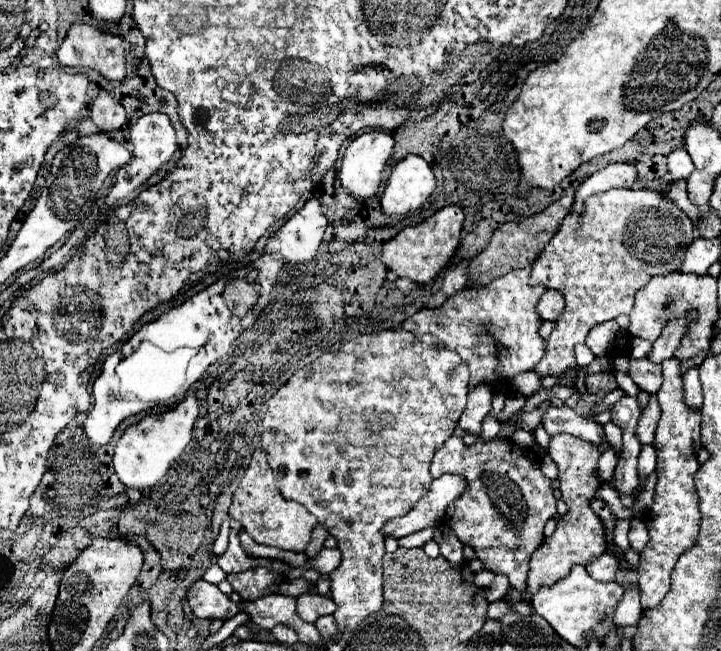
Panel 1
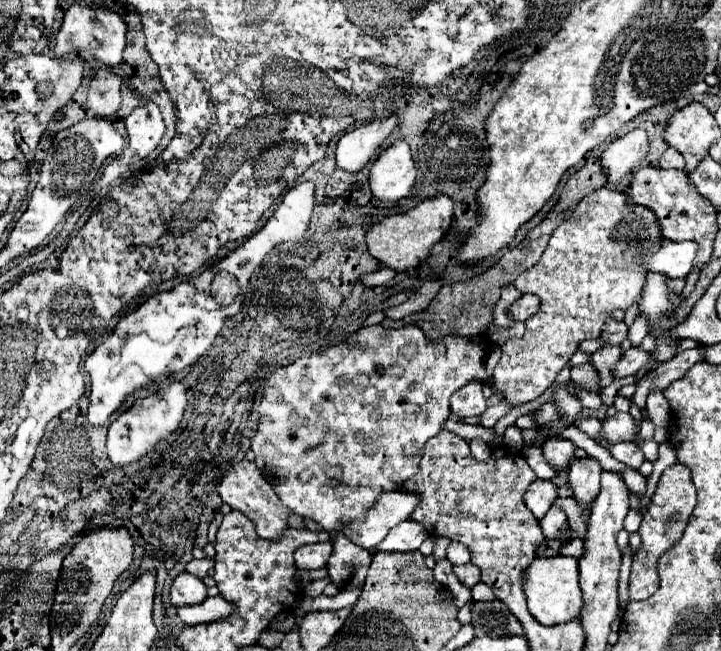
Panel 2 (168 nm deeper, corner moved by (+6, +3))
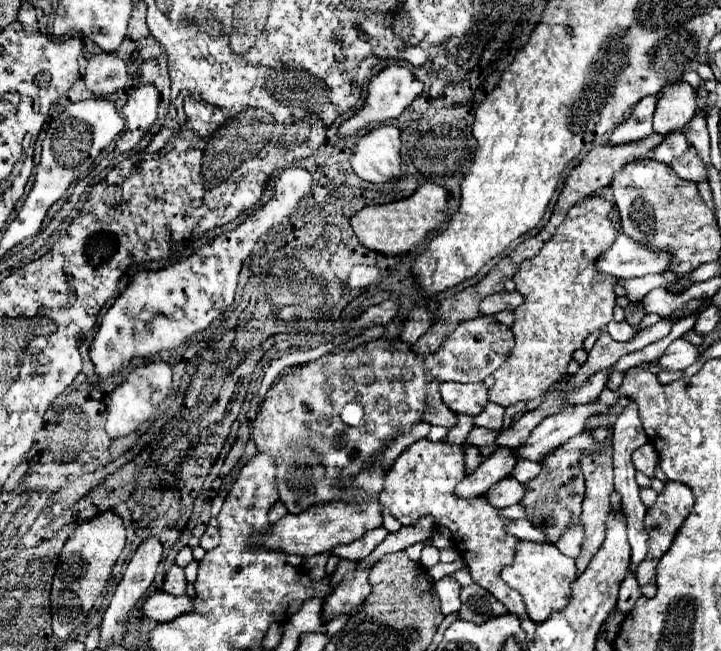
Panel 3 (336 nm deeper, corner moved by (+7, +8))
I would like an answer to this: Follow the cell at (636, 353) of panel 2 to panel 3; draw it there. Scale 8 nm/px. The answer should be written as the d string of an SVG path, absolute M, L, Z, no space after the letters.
M610 368L608 370L602 370L594 376L590 376L590 380L582 386L582 390L574 392L574 396L570 396L570 402L574 404L590 404L598 398L598 394L606 388L606 382L608 382L608 376L610 376Z

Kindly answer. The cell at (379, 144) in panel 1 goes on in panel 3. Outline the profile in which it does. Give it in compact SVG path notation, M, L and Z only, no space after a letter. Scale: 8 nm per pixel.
M394 64L394 66L384 68L378 76L374 76L374 78L370 80L370 84L368 84L368 98L366 98L364 108L358 110L352 118L348 118L348 120L340 126L338 136L340 136L340 138L348 138L348 136L352 136L352 134L358 134L358 132L370 128L368 124L382 124L382 122L386 122L386 120L390 120L390 118L398 118L398 116L402 114L402 110L404 110L406 106L410 106L410 102L412 102L420 92L422 92L422 82L416 80L416 78L412 76L412 72L410 72L406 66Z

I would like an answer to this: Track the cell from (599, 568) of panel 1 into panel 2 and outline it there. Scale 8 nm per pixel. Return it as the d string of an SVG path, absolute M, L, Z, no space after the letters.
M573 537L569 543L559 547L559 555L571 555L571 557L579 559L581 553L583 553L583 539L579 539L579 537Z

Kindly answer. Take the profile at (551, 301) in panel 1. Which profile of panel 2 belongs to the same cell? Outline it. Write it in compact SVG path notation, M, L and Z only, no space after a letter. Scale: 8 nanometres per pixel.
M521 295L513 305L511 309L507 311L515 321L525 321L529 319L531 315L535 315L535 311L539 311L539 297L535 295Z

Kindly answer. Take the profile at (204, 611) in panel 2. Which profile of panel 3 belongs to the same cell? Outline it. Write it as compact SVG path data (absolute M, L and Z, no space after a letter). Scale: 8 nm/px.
M156 592L144 602L142 612L146 618L152 618L158 622L170 622L182 614L194 612L194 604L196 604L196 600L186 594L184 596L170 596L166 592Z

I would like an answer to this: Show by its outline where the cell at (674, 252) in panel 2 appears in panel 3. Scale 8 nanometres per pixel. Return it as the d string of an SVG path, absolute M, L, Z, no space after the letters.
M620 234L612 248L598 260L598 270L616 278L638 278L646 274L664 274L670 270L672 252L650 248L634 238Z

